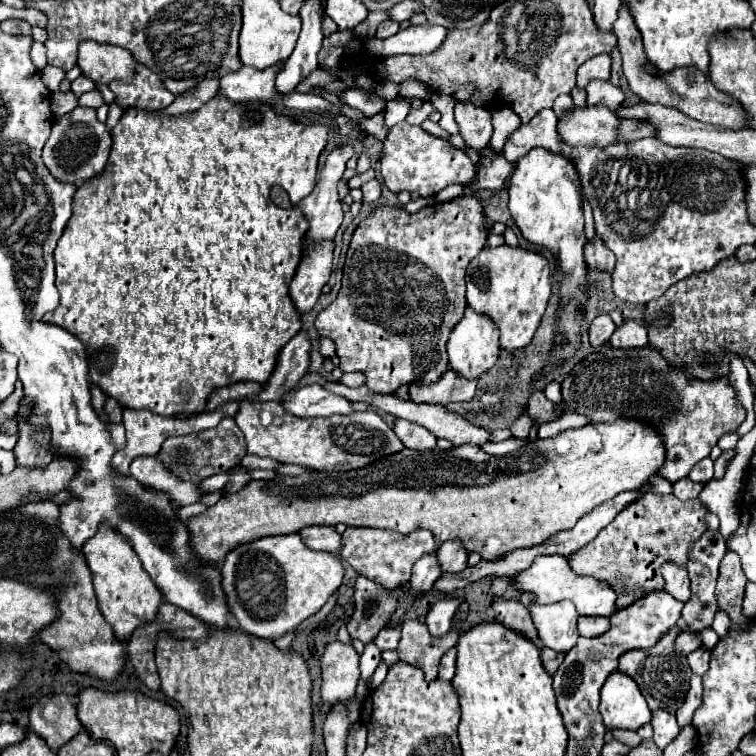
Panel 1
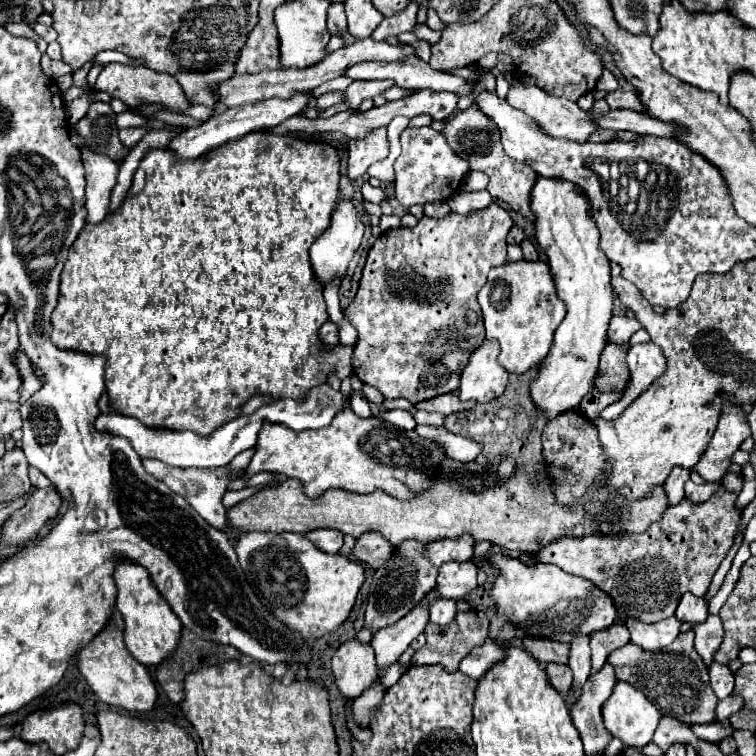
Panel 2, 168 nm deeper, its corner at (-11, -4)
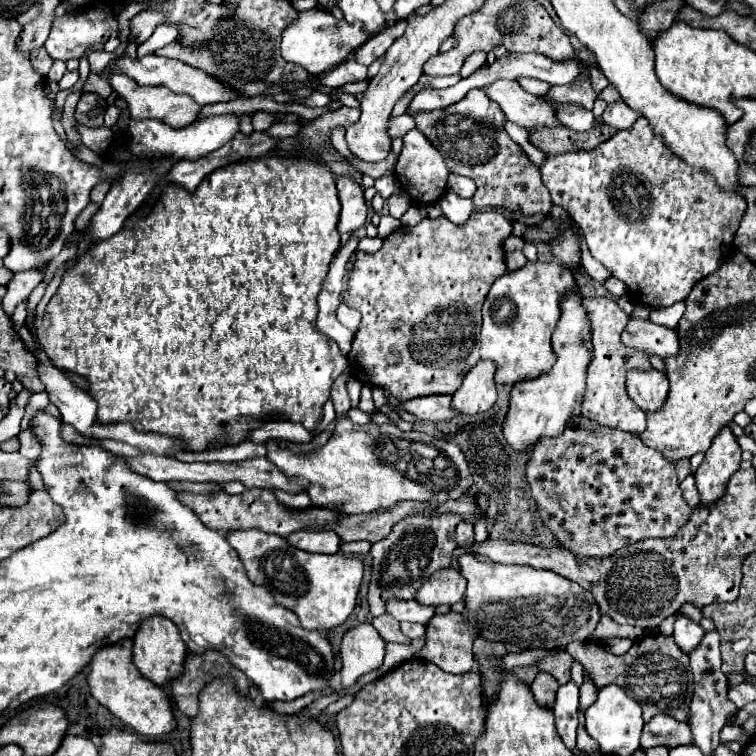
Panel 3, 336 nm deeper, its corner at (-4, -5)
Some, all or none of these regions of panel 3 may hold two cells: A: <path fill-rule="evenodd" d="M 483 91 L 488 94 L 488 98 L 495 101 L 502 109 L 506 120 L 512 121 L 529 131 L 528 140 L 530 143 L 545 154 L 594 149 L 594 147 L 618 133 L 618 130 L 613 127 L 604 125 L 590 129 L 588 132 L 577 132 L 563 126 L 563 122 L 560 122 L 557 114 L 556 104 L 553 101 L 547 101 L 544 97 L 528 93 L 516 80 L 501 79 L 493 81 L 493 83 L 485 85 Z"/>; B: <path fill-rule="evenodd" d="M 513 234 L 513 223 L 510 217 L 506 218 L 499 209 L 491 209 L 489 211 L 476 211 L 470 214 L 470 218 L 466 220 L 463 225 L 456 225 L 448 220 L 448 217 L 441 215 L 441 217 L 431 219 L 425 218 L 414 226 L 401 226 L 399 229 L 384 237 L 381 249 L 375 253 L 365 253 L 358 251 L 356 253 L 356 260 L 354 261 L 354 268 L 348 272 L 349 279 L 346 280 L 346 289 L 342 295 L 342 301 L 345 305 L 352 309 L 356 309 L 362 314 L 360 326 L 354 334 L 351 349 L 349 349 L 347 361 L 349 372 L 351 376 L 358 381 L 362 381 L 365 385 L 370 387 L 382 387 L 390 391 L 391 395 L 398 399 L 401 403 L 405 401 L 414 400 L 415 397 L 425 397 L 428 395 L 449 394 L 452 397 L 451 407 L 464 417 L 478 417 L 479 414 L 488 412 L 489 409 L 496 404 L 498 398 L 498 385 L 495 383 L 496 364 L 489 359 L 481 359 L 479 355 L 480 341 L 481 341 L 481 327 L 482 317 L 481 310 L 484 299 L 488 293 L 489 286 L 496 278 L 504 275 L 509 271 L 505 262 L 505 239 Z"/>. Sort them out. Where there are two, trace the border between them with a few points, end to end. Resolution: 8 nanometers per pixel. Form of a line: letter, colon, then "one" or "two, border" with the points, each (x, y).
A: two, border (562, 126), (554, 128), (544, 127), (541, 130), (529, 132)
B: two, border (480, 359), (464, 374), (459, 386), (451, 396)

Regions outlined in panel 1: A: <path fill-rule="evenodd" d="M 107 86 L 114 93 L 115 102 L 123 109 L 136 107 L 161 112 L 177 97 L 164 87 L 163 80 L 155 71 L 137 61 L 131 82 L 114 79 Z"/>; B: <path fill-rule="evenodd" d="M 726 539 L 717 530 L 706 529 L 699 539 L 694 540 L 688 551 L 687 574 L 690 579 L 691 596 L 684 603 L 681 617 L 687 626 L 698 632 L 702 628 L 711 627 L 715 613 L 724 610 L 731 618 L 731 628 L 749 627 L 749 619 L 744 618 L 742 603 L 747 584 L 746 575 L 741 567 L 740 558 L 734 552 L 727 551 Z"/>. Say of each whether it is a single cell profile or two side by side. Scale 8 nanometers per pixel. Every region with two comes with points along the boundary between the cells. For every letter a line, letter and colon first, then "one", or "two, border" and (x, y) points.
A: one
B: two, border (726, 550), (719, 561), (714, 586), (718, 608)

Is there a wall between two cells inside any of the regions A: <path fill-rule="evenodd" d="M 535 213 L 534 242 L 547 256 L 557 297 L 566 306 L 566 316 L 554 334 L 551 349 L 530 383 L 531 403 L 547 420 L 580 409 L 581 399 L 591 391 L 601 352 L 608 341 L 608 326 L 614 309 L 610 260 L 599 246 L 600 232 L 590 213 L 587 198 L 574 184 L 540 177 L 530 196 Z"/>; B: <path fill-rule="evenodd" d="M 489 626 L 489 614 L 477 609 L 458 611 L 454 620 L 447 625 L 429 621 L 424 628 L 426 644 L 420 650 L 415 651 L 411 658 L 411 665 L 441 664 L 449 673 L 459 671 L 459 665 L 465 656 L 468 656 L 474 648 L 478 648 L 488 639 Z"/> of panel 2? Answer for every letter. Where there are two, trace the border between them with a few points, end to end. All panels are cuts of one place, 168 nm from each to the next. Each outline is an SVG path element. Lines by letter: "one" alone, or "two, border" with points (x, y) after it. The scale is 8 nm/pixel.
A: one
B: one

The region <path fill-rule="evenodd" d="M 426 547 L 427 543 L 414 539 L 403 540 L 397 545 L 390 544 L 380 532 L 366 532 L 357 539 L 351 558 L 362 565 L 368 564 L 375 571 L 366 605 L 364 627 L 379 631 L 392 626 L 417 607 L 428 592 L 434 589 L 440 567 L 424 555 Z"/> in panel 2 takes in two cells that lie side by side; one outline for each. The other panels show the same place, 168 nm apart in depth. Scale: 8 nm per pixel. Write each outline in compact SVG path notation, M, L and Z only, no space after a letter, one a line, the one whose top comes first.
M366 532L357 539L351 558L356 559L362 565L368 564L376 571L391 559L391 553L394 551L395 545L384 540L380 532Z
M414 539L403 540L395 545L391 559L373 574L371 592L369 592L366 605L364 627L379 631L382 628L392 626L417 607L428 592L434 589L440 567L435 566L424 555L426 547L427 543Z

